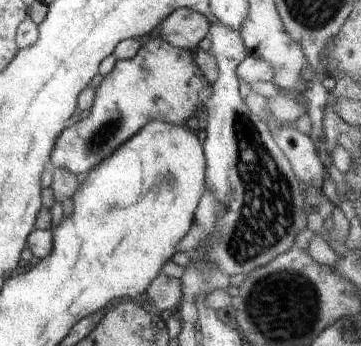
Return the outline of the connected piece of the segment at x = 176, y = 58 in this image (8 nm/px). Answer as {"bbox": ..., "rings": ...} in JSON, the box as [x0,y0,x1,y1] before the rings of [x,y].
{"bbox":[50,37,211,175],"rings":[[[159,37],[151,38],[133,59],[117,61],[103,81],[99,79],[89,116],[55,138],[50,168],[63,168],[73,175],[87,174],[151,120],[183,125],[189,118],[197,120],[211,96],[211,84],[203,78],[191,53],[171,47]]]}

